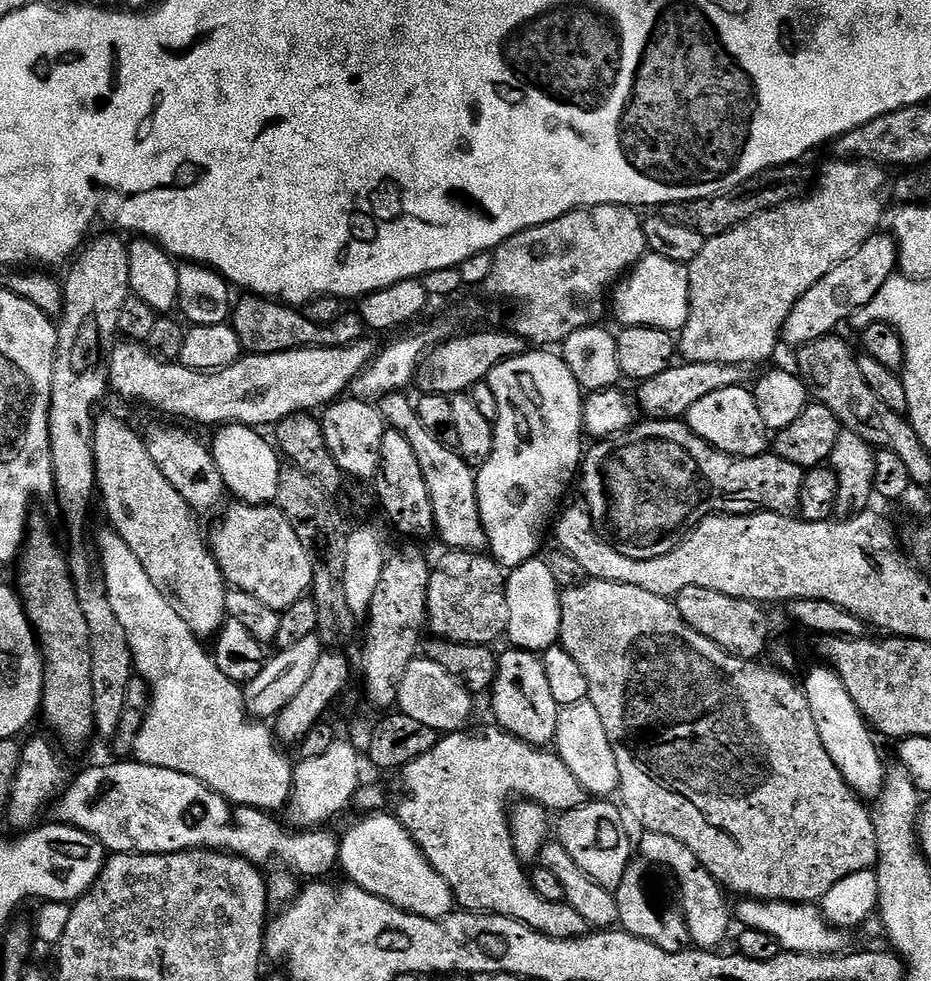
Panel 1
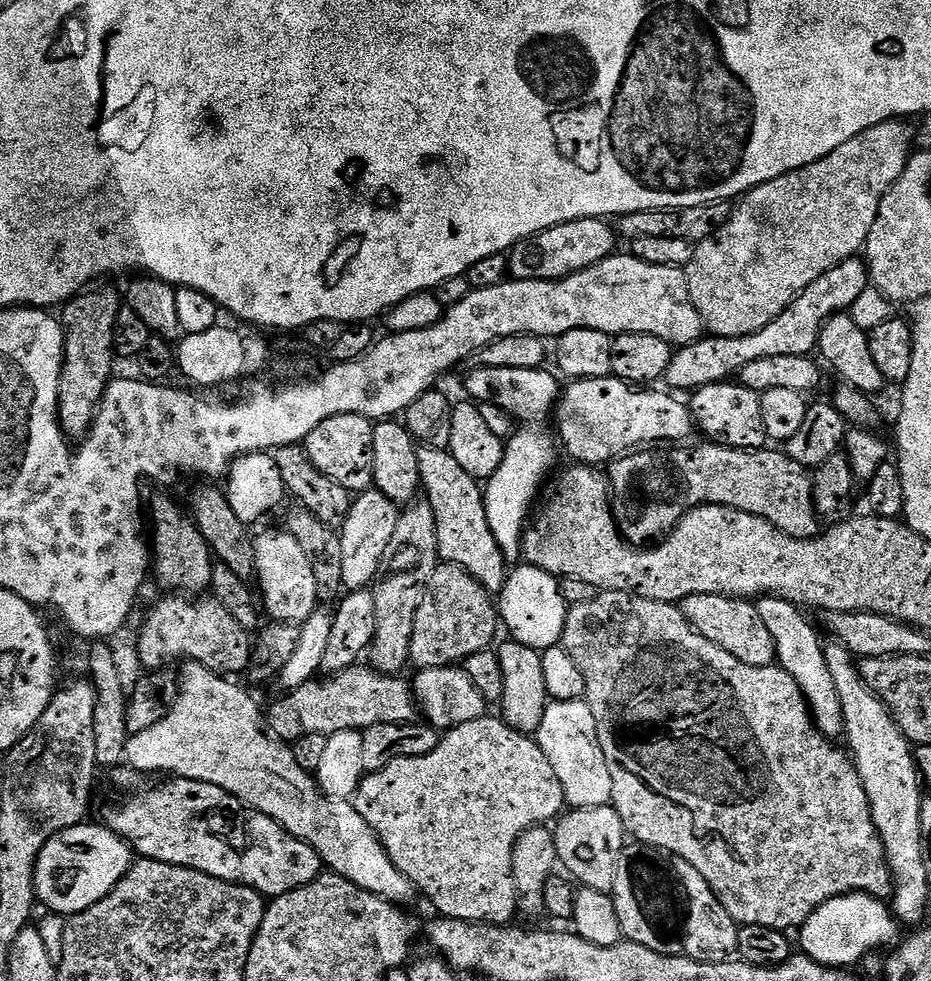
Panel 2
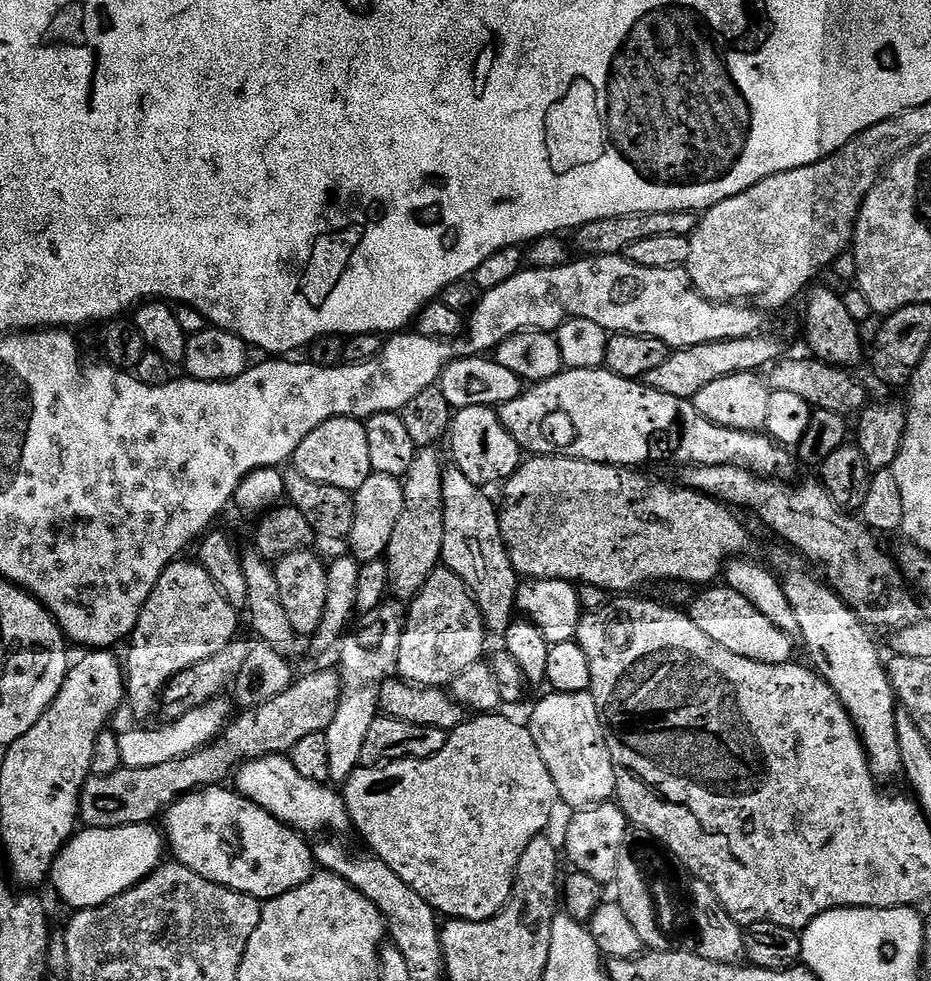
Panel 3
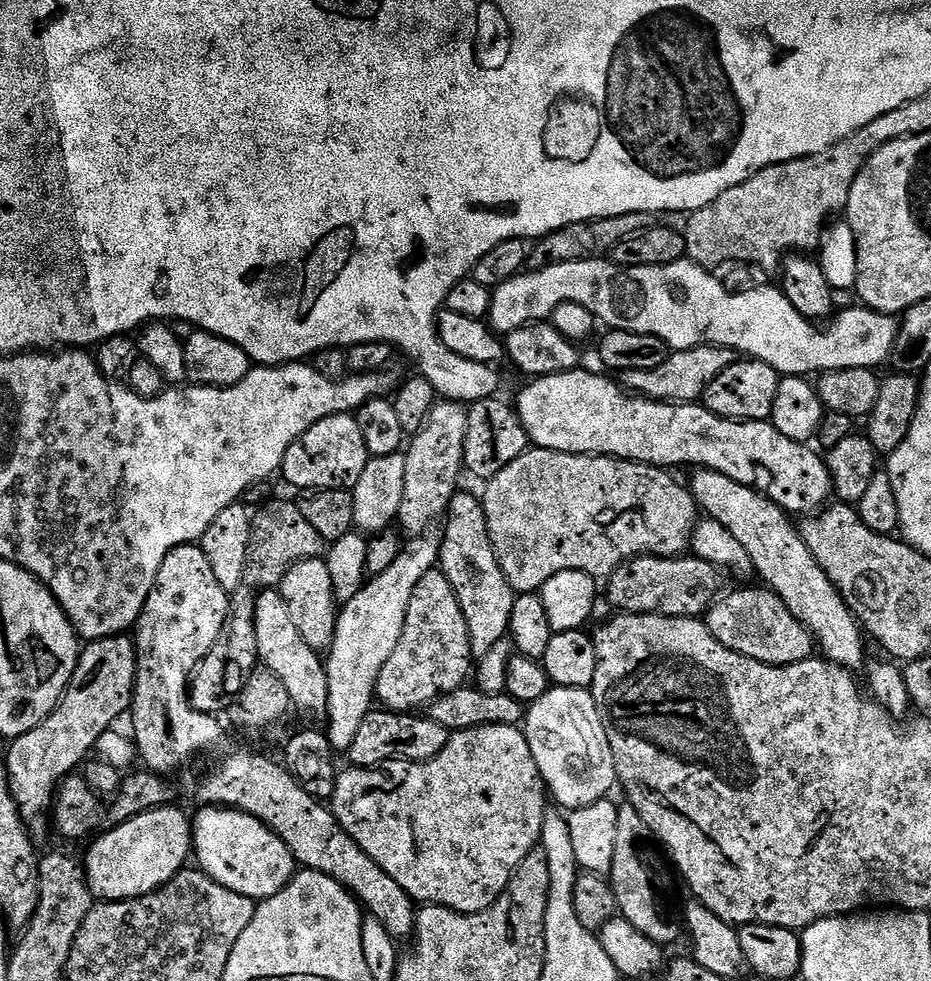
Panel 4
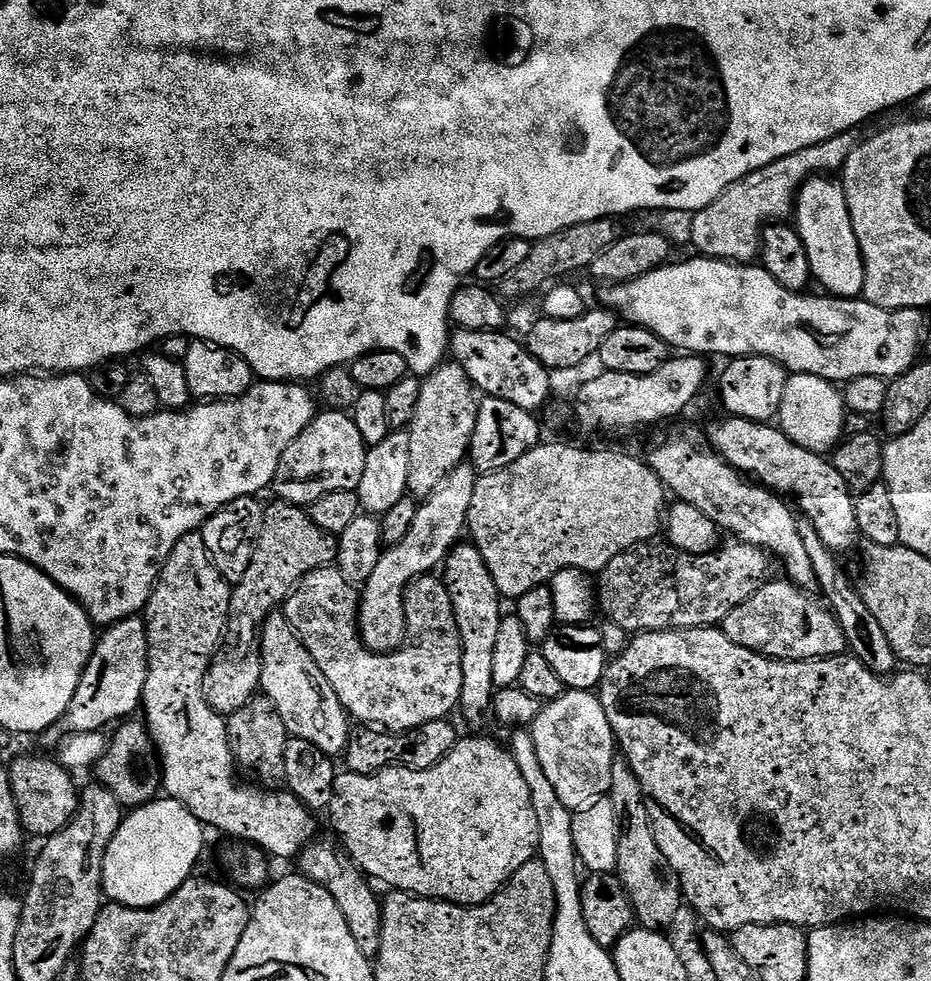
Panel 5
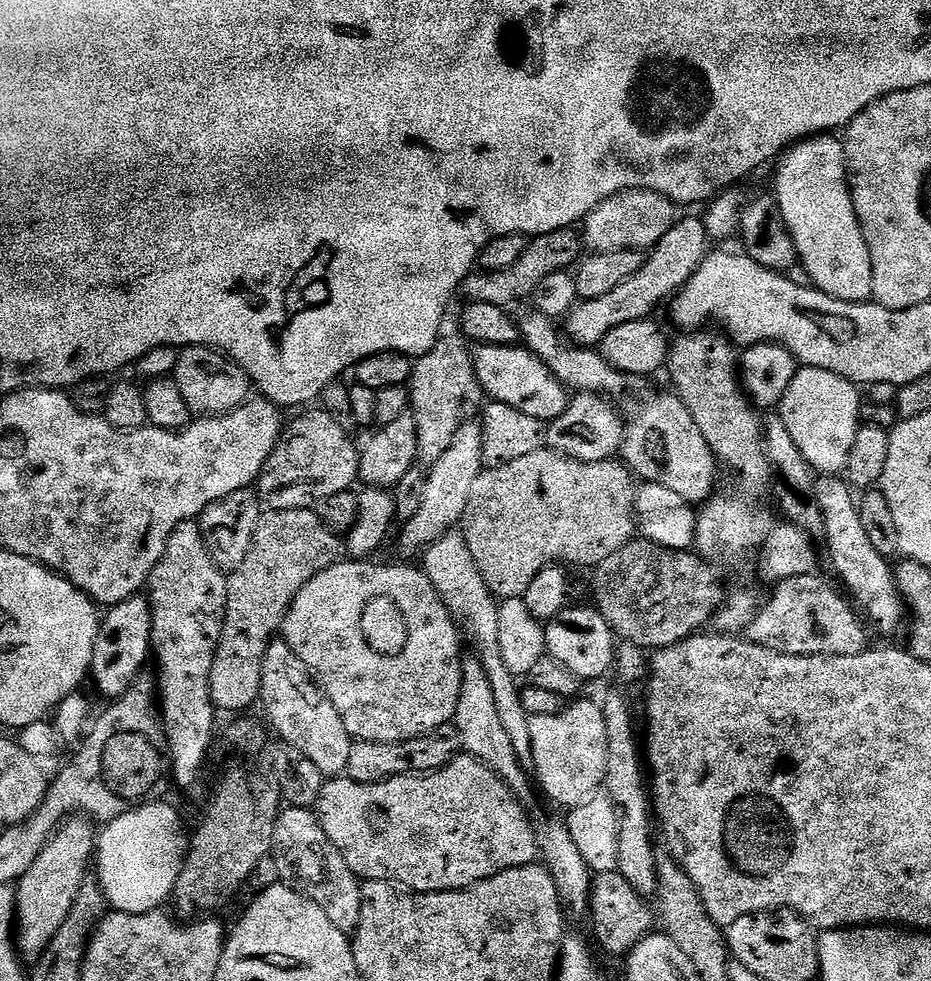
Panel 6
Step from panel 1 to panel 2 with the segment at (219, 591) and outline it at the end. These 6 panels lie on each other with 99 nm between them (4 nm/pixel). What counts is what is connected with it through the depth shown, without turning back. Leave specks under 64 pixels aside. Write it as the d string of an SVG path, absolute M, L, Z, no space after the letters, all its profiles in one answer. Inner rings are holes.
M168 496L158 497L153 504L151 501L150 520L150 560L154 565L154 580L156 576L164 590L175 590L180 594L203 593L200 591L203 588L205 591L212 582L214 557L196 521Z

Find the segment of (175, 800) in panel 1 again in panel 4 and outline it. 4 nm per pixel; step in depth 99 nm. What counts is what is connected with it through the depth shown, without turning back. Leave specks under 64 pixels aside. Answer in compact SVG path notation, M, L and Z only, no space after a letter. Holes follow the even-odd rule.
M204 806L197 816L191 817L192 852L199 871L214 882L234 890L234 894L249 896L251 900L269 900L278 890L292 881L298 871L292 851L258 818L236 808Z

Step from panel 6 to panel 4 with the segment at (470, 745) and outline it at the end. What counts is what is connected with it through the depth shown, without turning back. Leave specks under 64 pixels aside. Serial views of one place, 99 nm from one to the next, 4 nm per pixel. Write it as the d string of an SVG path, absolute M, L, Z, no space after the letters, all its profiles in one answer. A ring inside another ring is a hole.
M457 491L443 524L438 568L447 576L450 586L454 586L462 614L466 614L473 657L479 658L509 635L510 614L514 610L517 593L512 591L510 582L506 582L506 574L502 574L498 558L494 558L494 546L490 542L490 530L486 528L486 514L479 495Z

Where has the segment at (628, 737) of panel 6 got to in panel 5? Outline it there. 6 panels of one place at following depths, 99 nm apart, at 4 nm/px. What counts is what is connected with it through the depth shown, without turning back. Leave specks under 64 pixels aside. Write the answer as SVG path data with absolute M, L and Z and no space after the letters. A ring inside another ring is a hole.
M618 758L614 762L610 790L606 798L614 806L620 831L615 875L619 876L630 898L635 919L652 932L664 932L670 928L679 908L684 906L686 901L680 890L678 874L655 841L642 782L638 782L627 759Z

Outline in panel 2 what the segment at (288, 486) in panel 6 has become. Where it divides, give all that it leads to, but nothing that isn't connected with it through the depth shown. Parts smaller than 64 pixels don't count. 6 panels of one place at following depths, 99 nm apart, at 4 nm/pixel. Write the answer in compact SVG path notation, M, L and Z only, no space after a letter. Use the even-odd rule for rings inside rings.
M338 414L334 418L326 418L322 426L316 427L302 441L302 446L307 450L310 462L314 462L326 478L334 478L338 486L346 486L348 492L359 494L373 487L375 429L376 424L365 416Z

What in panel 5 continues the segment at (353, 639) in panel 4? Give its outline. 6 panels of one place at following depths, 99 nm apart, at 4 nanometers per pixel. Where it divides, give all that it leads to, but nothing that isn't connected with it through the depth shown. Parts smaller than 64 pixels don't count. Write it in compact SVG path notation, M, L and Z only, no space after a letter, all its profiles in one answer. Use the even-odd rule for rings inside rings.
M471 463L460 464L448 475L448 481L417 507L414 526L410 526L406 538L381 551L374 574L370 574L360 592L360 638L368 651L387 654L403 645L408 635L404 594L413 580L435 573L447 561L448 553L461 543L477 479L478 473Z

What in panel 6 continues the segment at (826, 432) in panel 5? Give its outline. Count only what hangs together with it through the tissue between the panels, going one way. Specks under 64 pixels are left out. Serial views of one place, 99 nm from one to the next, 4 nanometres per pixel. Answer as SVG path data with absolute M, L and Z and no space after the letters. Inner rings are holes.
M801 367L794 382L790 382L790 390L786 390L778 413L785 420L786 429L802 458L817 473L843 473L846 458L850 458L850 446L854 446L856 432L862 427L860 392L861 389L851 380L817 368Z

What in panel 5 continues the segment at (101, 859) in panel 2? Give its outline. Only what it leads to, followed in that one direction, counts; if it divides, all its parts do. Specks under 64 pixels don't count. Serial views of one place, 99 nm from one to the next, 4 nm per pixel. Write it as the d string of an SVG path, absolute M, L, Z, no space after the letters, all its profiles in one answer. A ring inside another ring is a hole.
M157 798L150 804L141 804L140 807L131 809L120 823L118 834L114 834L114 838L106 850L106 858L104 859L105 897L111 903L124 904L128 908L153 908L162 902L166 902L170 898L170 894L174 894L178 890L178 886L182 886L187 880L193 879L195 872L192 871L195 870L196 863L199 862L200 855L204 852L204 832L206 833L205 825L201 824L198 818L194 818L194 814L190 814L190 810L186 810L186 806L182 806L182 802L171 798Z

